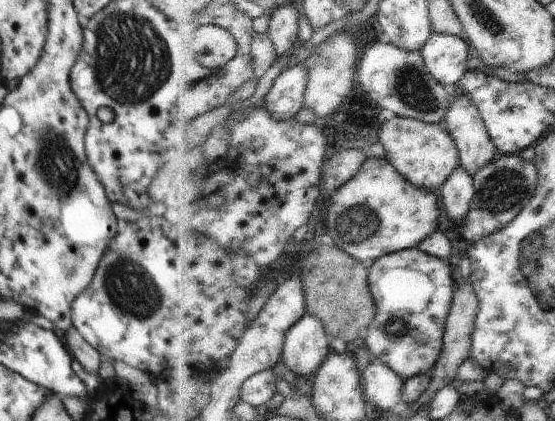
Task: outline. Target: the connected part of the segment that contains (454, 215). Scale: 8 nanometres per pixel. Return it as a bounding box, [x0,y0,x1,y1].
[440,167,476,222]

